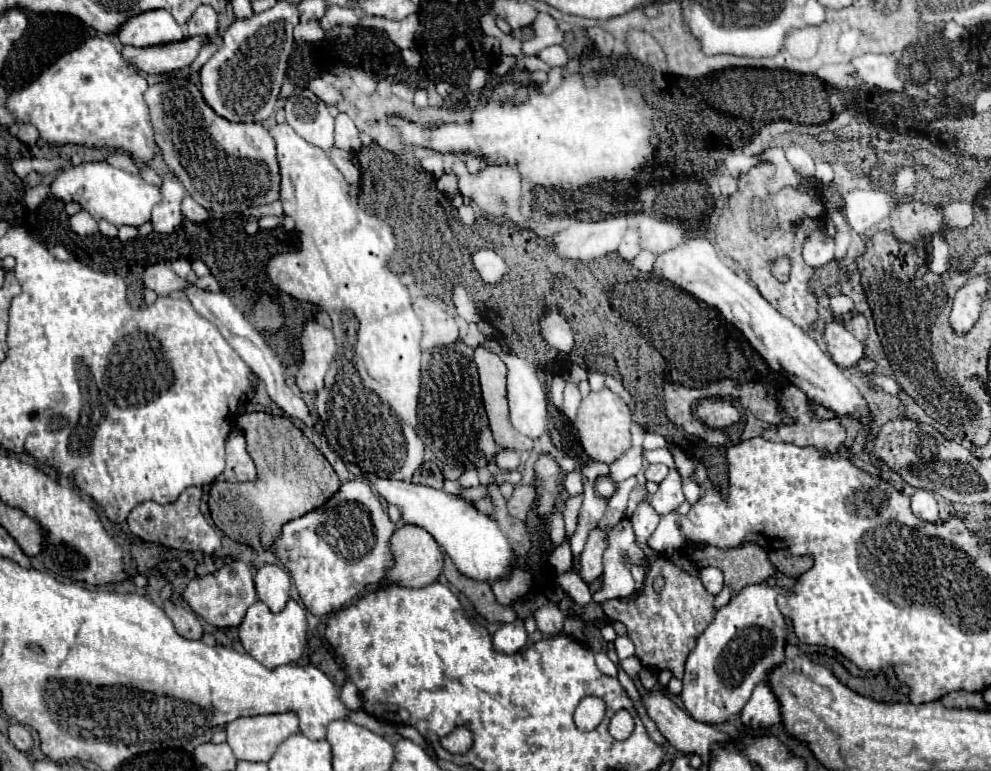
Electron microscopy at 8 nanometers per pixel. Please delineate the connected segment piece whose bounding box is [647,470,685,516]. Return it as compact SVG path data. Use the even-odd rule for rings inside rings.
M669 470L669 476L659 484L659 490L653 496L647 494L647 500L651 502L651 506L661 516L675 512L685 502L685 494L683 494L683 484L681 484L679 472Z

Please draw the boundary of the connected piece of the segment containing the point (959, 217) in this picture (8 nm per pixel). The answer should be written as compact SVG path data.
M953 202L947 212L947 230L949 228L967 228L973 224L973 208L967 202Z

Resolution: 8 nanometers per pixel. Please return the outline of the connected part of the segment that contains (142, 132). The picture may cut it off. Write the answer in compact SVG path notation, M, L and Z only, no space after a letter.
M89 38L85 44L81 44L79 48L75 48L73 52L67 52L65 56L61 56L51 68L47 68L43 74L39 74L39 78L35 82L31 82L29 86L25 86L23 90L13 90L7 100L5 100L5 108L15 114L17 122L23 122L23 124L33 124L37 130L39 130L39 136L43 140L47 140L49 144L85 144L85 146L107 146L107 148L123 148L127 152L131 152L139 162L149 162L155 154L155 140L153 140L153 128L151 128L151 118L149 118L149 110L147 110L147 104L145 104L145 94L147 90L147 80L143 74L139 74L137 70L133 70L127 60L123 60L123 56L115 50L115 46L109 42L109 40L103 40L103 38Z

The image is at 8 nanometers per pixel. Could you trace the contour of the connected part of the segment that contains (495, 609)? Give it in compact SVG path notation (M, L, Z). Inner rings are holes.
M445 556L445 568L443 568L445 578L449 580L449 584L453 584L461 594L465 594L471 602L475 612L485 618L487 622L513 622L517 616L509 606L499 606L495 602L495 596L491 592L491 586L485 582L475 582L465 578L463 574L459 574L459 570L455 568L455 564Z

